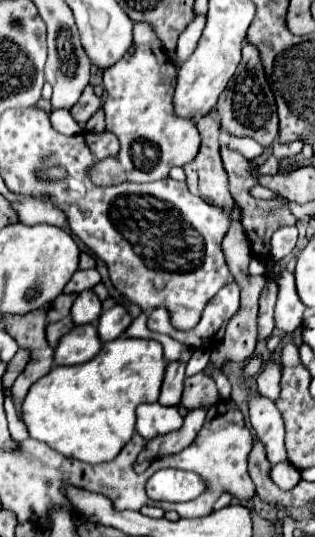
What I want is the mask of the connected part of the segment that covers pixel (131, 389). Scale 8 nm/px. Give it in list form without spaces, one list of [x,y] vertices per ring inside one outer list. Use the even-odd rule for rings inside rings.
[[[119,336],[111,342],[105,342],[93,360],[75,366],[55,366],[47,376],[39,378],[23,400],[21,420],[25,422],[31,438],[49,444],[53,450],[69,458],[87,464],[113,460],[135,434],[135,408],[143,402],[157,402],[165,368],[167,362],[157,340]]]

